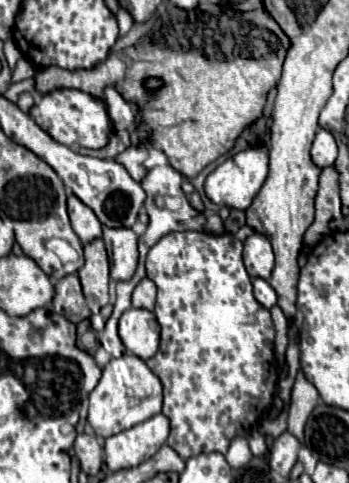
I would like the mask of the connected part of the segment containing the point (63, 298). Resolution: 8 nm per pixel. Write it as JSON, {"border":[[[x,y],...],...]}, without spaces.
{"border":[[[68,274],[56,282],[54,310],[58,314],[64,314],[66,318],[70,318],[70,322],[74,322],[74,324],[78,324],[90,316],[90,310],[84,302],[78,274]]]}

